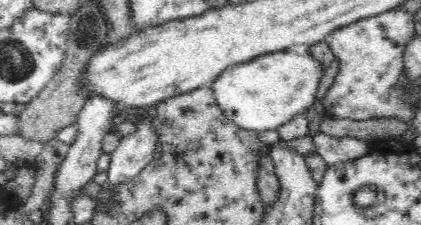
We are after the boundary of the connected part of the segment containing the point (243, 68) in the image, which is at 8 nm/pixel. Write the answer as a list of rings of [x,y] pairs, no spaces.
[[[286,49],[232,65],[212,82],[214,99],[229,121],[247,131],[275,131],[308,111],[316,103],[316,91],[326,70],[304,49]]]

